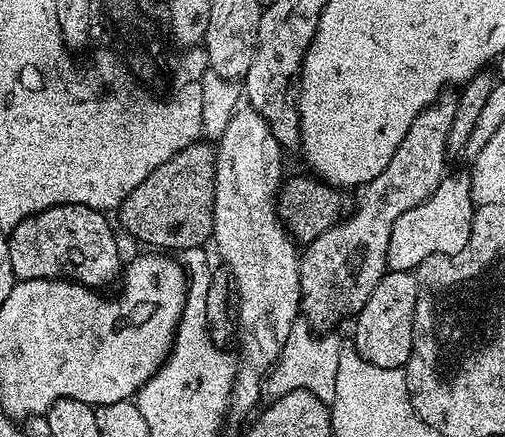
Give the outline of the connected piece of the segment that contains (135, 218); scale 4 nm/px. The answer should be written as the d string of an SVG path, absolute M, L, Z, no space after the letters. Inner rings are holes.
M196 140L178 150L165 164L161 164L117 208L117 226L131 238L156 246L159 252L182 252L198 246L206 247L213 238L213 206L215 204L215 153L216 147L207 140Z

